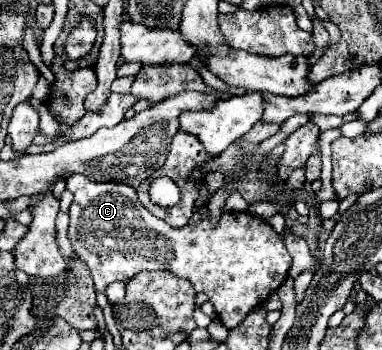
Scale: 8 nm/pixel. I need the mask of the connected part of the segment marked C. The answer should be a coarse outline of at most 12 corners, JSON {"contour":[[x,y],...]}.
{"contour":[[70,175],[96,291],[172,271],[234,329],[286,281],[284,235],[208,209],[172,229],[132,187]]}

